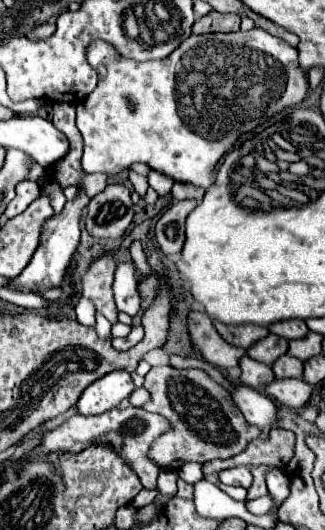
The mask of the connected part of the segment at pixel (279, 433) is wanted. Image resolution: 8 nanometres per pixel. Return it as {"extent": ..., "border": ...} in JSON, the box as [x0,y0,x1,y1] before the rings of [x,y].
{"extent":[204,428,294,476],"border":[[[284,428],[270,430],[268,438],[254,438],[242,454],[236,454],[228,460],[210,460],[204,464],[204,476],[210,476],[214,472],[234,468],[234,466],[258,466],[258,464],[270,464],[278,468],[286,468],[286,462],[290,462],[290,456],[294,454],[294,432]]]}

